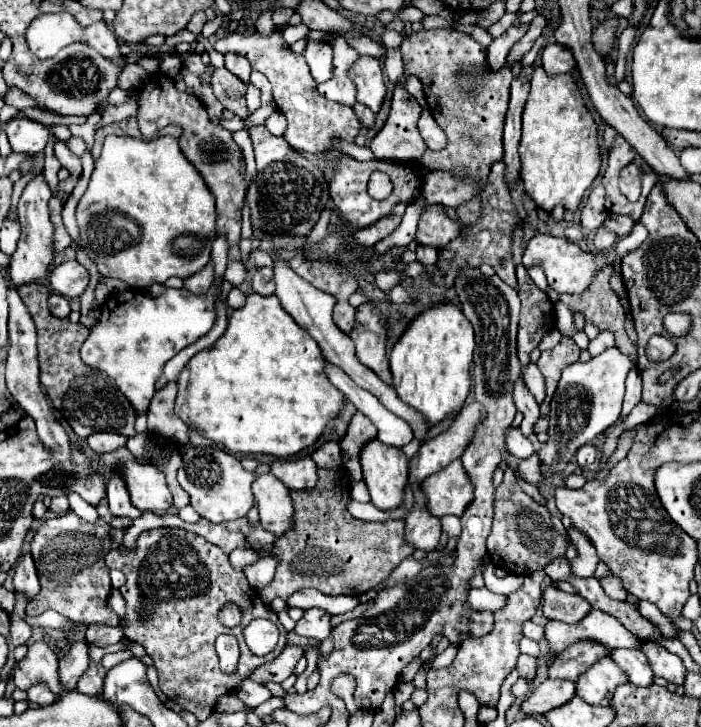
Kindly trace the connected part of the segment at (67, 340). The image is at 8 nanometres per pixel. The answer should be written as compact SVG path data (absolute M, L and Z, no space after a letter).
M22 285L18 287L18 293L32 315L38 331L38 355L40 355L40 383L46 389L46 395L50 397L52 405L62 413L62 417L70 423L72 431L78 439L86 439L92 433L98 431L110 431L120 433L126 437L134 435L134 421L136 413L128 399L120 393L116 385L110 383L108 375L102 371L92 369L86 365L78 351L80 345L88 337L88 327L82 323L72 323L70 319L58 319L52 317L46 305L46 297L50 295L48 287L30 287Z

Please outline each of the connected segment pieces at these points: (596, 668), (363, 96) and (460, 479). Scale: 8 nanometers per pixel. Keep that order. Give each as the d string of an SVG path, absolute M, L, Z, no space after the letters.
M604 657L596 665L588 667L588 671L584 671L584 675L578 677L576 695L582 697L590 705L608 705L614 689L626 681L628 679L618 669L618 665L614 661L610 661L608 657Z
M360 55L352 65L352 69L348 71L348 77L352 77L356 85L356 91L358 91L356 99L368 105L374 113L378 113L386 95L380 61L370 55Z
M452 461L440 473L426 477L420 489L426 497L426 509L434 517L460 517L466 505L472 501L472 483L468 481L460 461Z

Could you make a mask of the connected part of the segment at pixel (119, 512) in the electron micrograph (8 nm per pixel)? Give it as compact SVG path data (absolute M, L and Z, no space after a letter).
M112 473L110 475L110 481L108 481L108 487L106 487L108 495L108 505L110 505L110 511L112 515L116 517L130 517L130 519L136 519L142 515L140 509L136 509L132 503L130 503L130 497L128 497L128 491L124 487L124 481L120 475Z

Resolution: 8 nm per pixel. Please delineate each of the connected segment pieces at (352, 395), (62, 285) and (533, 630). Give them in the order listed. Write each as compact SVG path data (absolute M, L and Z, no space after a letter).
M326 361L326 375L330 379L330 383L340 389L354 405L358 411L362 411L378 429L378 439L386 445L394 445L394 447L404 447L414 435L410 425L396 417L394 413L390 413L388 409L384 409L384 405L380 405L380 401L376 397L372 397L372 393L360 389L352 379L346 377L344 371L340 371L338 365L330 365L330 361Z
M64 261L48 273L48 285L64 297L80 297L88 285L88 271L78 261Z
M526 621L524 623L524 635L528 639L534 639L534 641L540 641L544 637L544 627L542 625L536 625L532 621Z

